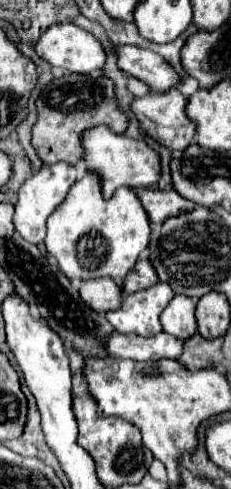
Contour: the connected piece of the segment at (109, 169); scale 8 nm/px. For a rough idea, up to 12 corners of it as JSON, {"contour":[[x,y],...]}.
{"contour":[[95,126],[83,136],[85,162],[103,196],[161,178],[159,154],[143,140]]}

